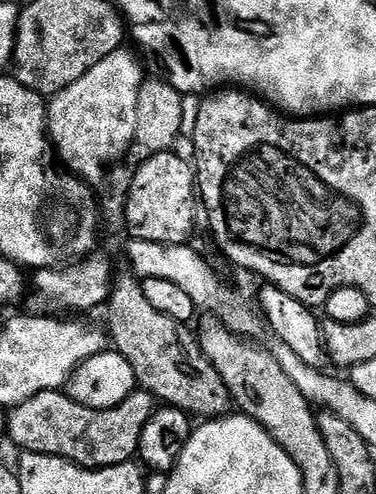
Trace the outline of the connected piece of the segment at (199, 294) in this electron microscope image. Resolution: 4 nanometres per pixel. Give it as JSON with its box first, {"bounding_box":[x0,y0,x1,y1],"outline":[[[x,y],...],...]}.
{"bounding_box":[131,240,265,338],"outline":[[[132,240],[131,244],[131,265],[136,277],[142,279],[169,279],[169,283],[177,283],[177,287],[182,287],[193,299],[196,310],[208,309],[211,313],[216,313],[220,317],[222,324],[231,333],[242,335],[244,338],[255,337],[259,332],[264,332],[265,325],[258,312],[250,313],[247,309],[242,309],[239,305],[231,302],[231,293],[223,289],[217,274],[211,270],[211,265],[198,253],[191,249],[190,244],[186,245],[162,245],[161,243],[149,243],[148,241]]]}

